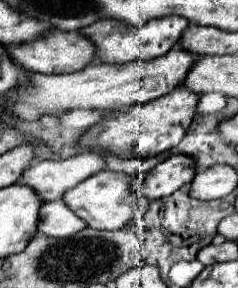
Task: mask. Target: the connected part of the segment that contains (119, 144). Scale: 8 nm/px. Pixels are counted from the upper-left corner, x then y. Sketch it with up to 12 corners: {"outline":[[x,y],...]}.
{"outline":[[197,92],[113,112],[81,138],[123,158],[171,150],[193,124]]}

